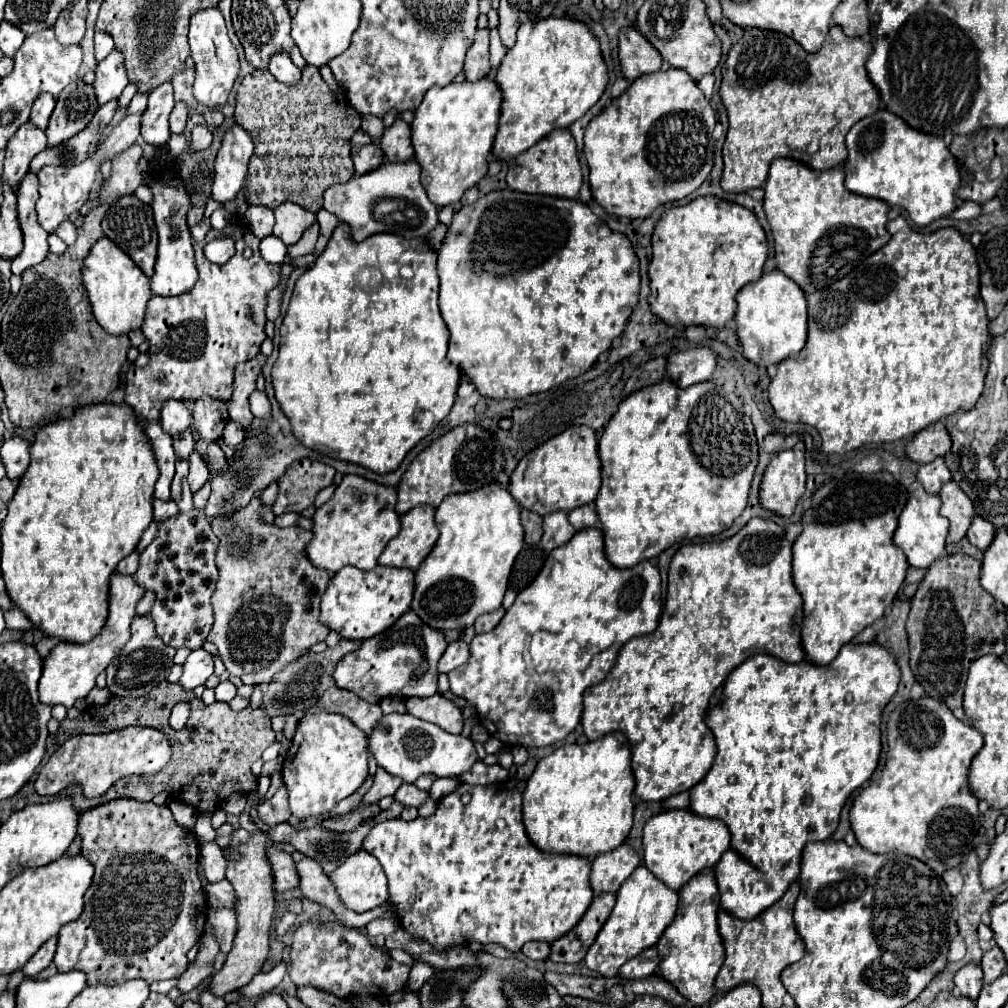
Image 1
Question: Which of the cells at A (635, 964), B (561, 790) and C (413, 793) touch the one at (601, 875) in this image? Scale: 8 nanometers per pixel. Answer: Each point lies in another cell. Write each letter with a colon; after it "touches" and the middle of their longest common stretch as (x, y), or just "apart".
A: apart
B: touches (608, 851)
C: apart

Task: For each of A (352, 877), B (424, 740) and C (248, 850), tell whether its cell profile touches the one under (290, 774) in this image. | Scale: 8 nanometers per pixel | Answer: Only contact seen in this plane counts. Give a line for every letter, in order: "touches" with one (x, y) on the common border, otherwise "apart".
A: apart
B: touches (367, 743)
C: apart

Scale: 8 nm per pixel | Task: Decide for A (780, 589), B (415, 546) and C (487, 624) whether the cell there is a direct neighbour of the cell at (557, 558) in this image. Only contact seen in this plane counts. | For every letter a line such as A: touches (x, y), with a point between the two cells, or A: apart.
A: touches (614, 663)
B: apart
C: touches (494, 627)

